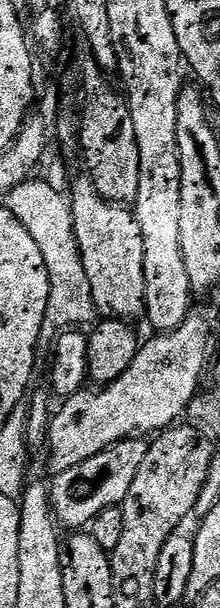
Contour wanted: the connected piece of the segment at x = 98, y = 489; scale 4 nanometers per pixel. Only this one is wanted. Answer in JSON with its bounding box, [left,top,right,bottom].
[50,437,149,529]

